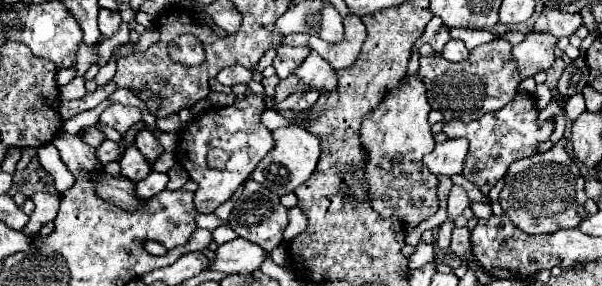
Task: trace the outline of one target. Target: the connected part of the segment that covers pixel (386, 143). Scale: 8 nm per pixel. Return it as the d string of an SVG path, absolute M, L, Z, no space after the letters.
M415 74L405 76L393 92L387 92L375 112L369 112L361 124L361 142L367 152L365 180L371 186L371 206L381 216L399 218L407 230L433 216L439 208L437 176L423 164L423 156L435 148L431 124L427 122L429 112L431 104L427 102L425 84L421 76Z

